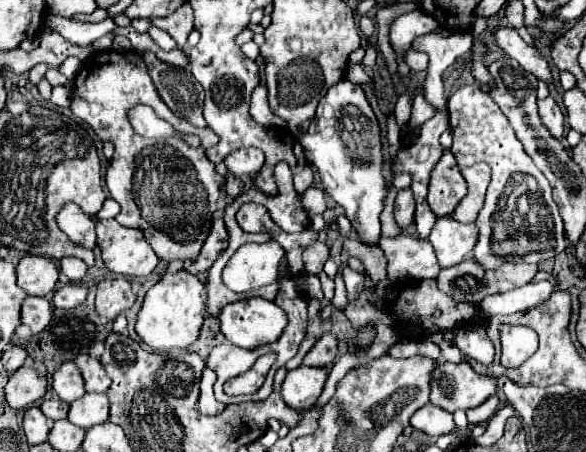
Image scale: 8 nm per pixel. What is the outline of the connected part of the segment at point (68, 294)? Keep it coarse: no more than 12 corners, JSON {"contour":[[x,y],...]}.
{"contour":[[66,284],[52,296],[52,308],[76,308],[86,300],[86,284]]}

